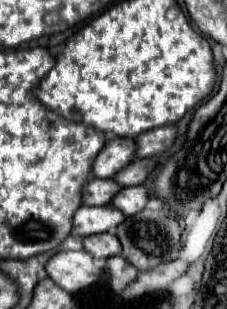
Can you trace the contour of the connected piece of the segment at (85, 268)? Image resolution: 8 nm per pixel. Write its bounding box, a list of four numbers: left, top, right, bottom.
[45,251,103,293]

